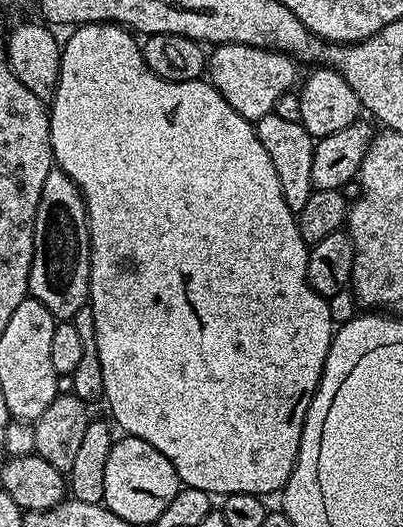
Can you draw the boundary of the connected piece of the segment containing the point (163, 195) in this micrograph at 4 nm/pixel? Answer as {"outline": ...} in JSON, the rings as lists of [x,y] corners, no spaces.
{"outline":[[[81,24],[74,29],[75,32],[61,44],[59,54],[59,77],[55,87],[55,96],[49,102],[49,115],[51,117],[51,155],[58,171],[64,172],[70,180],[79,187],[83,195],[83,201],[87,207],[87,221],[89,222],[89,234],[91,235],[91,295],[89,307],[93,310],[93,322],[95,323],[95,337],[97,338],[97,358],[101,358],[101,366],[105,374],[105,404],[111,407],[110,419],[116,425],[120,424],[122,430],[128,436],[136,436],[149,446],[161,450],[169,462],[173,462],[173,470],[177,470],[180,485],[197,490],[205,490],[220,497],[229,494],[253,494],[260,498],[267,498],[270,492],[282,493],[287,485],[287,479],[293,474],[297,454],[301,446],[301,430],[305,426],[305,414],[313,402],[313,394],[321,382],[321,374],[325,366],[325,358],[329,354],[329,346],[333,335],[333,323],[331,324],[331,308],[328,297],[317,294],[307,281],[307,253],[309,246],[301,238],[301,230],[296,213],[289,210],[289,202],[285,202],[285,194],[281,194],[281,182],[277,182],[277,170],[273,170],[273,162],[266,152],[265,146],[261,146],[261,138],[257,138],[255,124],[250,120],[241,118],[225,98],[206,79],[190,80],[189,82],[169,82],[165,78],[155,76],[153,70],[143,57],[143,49],[140,41],[128,29],[120,28],[117,24]]]}

